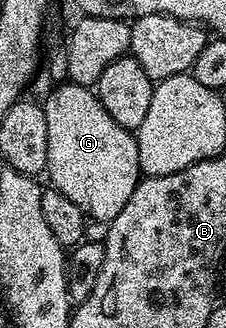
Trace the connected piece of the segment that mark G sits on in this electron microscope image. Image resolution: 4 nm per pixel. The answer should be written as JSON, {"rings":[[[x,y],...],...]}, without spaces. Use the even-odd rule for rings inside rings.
{"rings":[[[66,83],[58,84],[53,90],[54,93],[43,101],[47,115],[47,177],[53,180],[50,181],[52,188],[63,191],[75,207],[85,212],[86,218],[111,222],[119,211],[123,211],[127,199],[131,199],[131,191],[135,191],[143,176],[136,136],[130,130],[119,127],[119,123],[107,115],[103,103],[90,86]]]}

